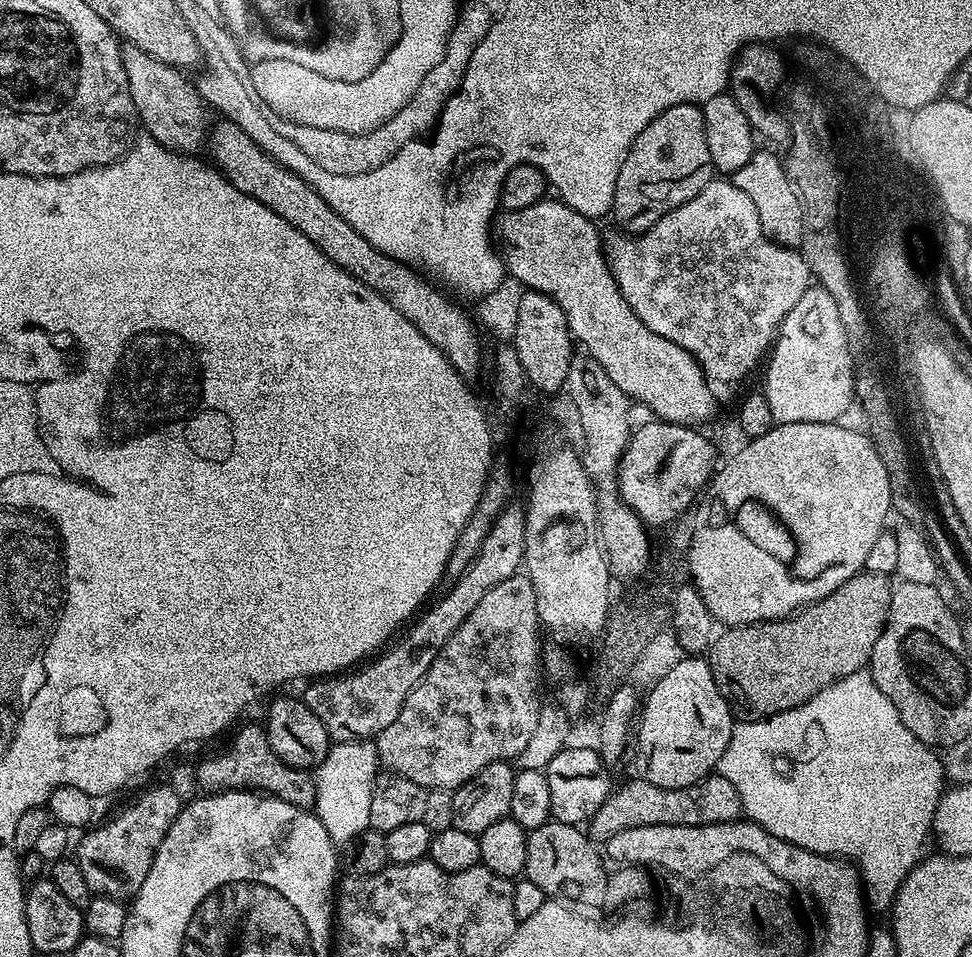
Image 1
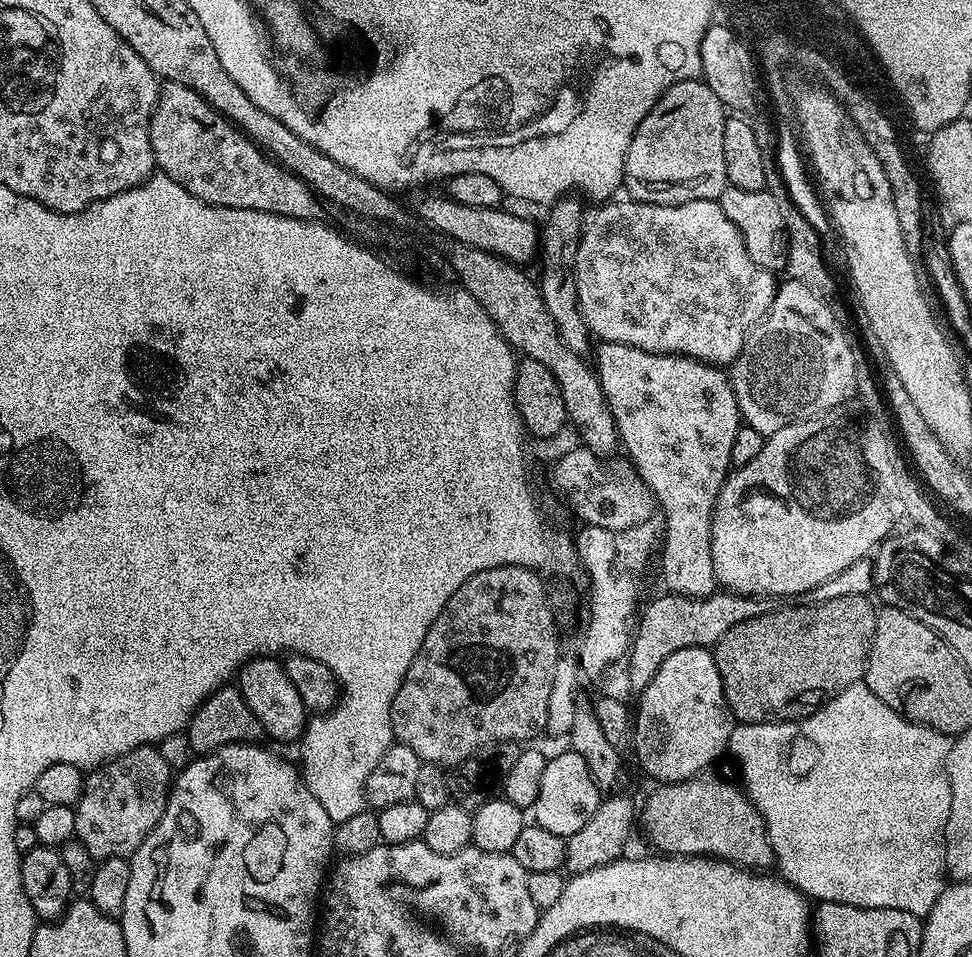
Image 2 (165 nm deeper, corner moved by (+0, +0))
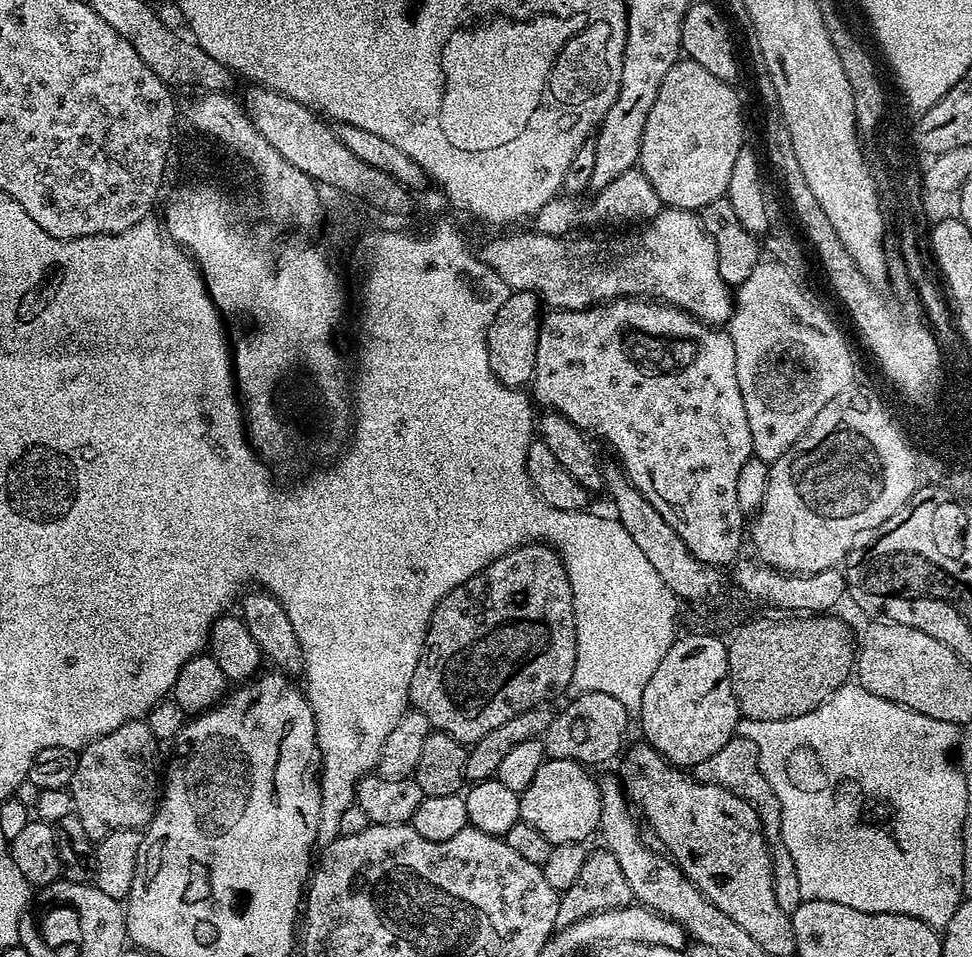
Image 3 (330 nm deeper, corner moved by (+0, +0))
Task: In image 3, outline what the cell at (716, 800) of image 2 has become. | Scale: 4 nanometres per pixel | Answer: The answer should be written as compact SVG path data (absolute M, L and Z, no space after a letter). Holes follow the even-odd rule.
M737 734L730 742L726 742L726 746L722 746L722 750L718 750L718 754L710 754L710 758L698 762L694 776L704 784L717 784L718 787L732 791L755 807L764 831L764 840L772 854L772 889L776 892L778 906L782 906L782 910L789 914L798 910L802 899L798 870L794 870L794 858L790 858L790 850L786 850L786 842L782 842L782 806L778 806L778 794L774 794L770 782L766 782L760 769L758 746L754 746L750 738Z

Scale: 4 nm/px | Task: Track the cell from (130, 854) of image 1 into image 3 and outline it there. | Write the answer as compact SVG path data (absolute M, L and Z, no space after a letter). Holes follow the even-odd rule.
M131 720L79 749L70 785L72 806L92 841L98 842L114 830L147 828L162 795L160 748L161 741L150 734L144 720Z

